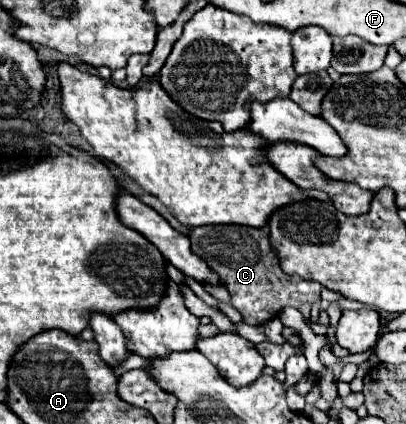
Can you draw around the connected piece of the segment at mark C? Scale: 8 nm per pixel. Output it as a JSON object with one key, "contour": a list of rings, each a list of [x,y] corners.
{"contour":[[[204,225],[190,231],[190,241],[196,253],[200,253],[208,267],[214,269],[222,285],[230,291],[232,307],[238,309],[248,325],[264,325],[274,319],[286,305],[300,307],[302,303],[320,301],[320,283],[300,277],[284,275],[278,267],[276,253],[270,249],[268,227],[244,227],[244,225]]]}

